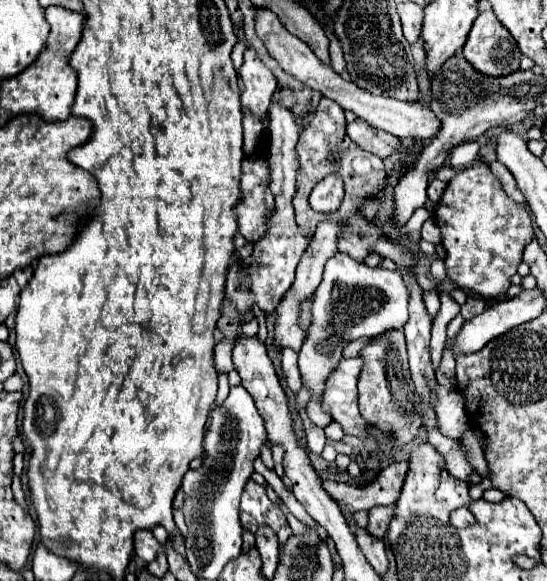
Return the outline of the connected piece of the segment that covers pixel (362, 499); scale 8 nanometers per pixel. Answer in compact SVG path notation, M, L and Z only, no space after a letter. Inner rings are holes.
M393 462L385 470L375 477L373 470L367 470L363 481L357 486L341 484L335 480L321 478L321 484L325 492L339 504L345 506L351 514L357 510L371 510L373 506L391 506L395 504L395 498L399 498L399 490L403 486L403 478L407 474L407 462ZM372 481L371 484L367 484ZM367 484L367 486L364 486Z

